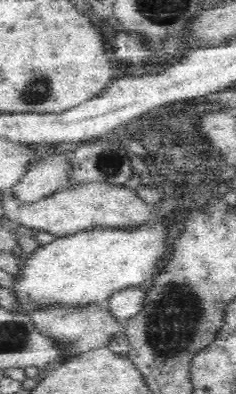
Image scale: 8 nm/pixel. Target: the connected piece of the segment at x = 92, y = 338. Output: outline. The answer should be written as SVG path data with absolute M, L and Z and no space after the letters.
M58 303L39 304L29 307L28 314L43 334L57 338L69 348L62 359L67 359L77 352L105 347L113 335L124 333L126 328L125 321L117 320L105 303L88 303L78 306Z

